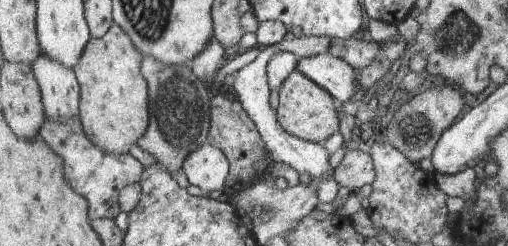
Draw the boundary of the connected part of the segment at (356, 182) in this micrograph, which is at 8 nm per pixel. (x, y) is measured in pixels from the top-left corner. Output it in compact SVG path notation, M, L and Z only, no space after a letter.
M356 148L348 150L339 166L335 168L334 177L353 194L367 184L373 185L376 179L373 156Z

